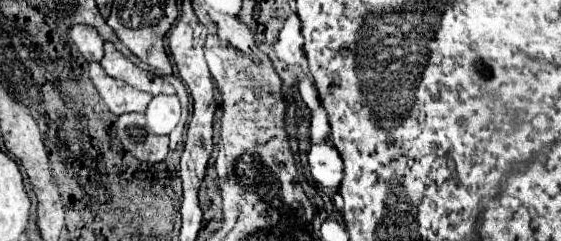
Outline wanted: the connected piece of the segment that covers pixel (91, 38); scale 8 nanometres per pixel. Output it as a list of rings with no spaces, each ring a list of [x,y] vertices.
[[[70,28],[70,40],[78,48],[78,52],[84,56],[86,62],[100,62],[102,60],[102,40],[100,34],[94,28]]]

